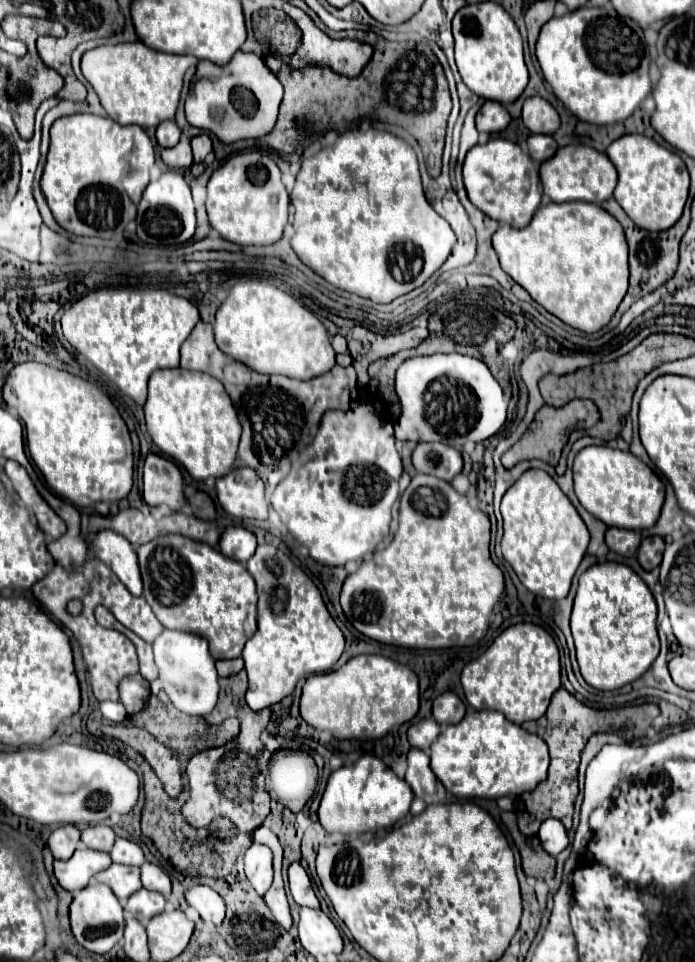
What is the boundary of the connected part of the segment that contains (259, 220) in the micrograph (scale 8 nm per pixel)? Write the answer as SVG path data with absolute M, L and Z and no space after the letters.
M247 151L213 171L207 183L207 215L211 227L231 243L271 245L279 241L289 219L289 193L275 161L261 151Z

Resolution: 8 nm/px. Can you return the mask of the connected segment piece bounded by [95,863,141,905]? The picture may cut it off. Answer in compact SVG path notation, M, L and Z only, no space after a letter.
M113 863L109 869L95 875L95 879L109 885L111 891L117 895L117 899L121 901L121 905L127 903L129 895L133 895L135 891L141 889L139 867L127 867L127 865Z

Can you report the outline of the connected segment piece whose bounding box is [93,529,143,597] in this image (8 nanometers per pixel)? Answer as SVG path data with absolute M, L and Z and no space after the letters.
M105 529L95 535L95 555L109 565L115 575L123 583L133 583L133 595L141 595L143 583L141 583L141 573L139 573L139 563L135 555L135 547L119 533Z

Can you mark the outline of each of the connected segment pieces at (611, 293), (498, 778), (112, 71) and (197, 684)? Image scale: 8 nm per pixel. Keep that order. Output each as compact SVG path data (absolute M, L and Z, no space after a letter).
M571 201L539 207L525 229L501 225L493 235L501 269L541 307L585 333L605 327L627 293L627 241L617 219L599 205Z
M473 711L461 723L443 727L439 739L431 745L431 769L443 787L455 797L499 799L533 791L547 779L549 751L547 743L505 719L499 711Z
M141 41L101 45L81 57L81 73L101 99L107 115L119 125L139 125L143 129L157 127L165 119L175 119L183 75L187 67L197 65L193 55L161 53L145 47Z
M165 629L155 641L153 641L153 653L155 653L155 663L159 667L159 679L151 683L153 695L163 689L173 705L189 715L205 715L213 711L217 705L217 693L219 693L219 683L217 683L217 669L215 661L209 655L207 641L201 639L199 635L193 633L183 633L183 631L169 631Z

